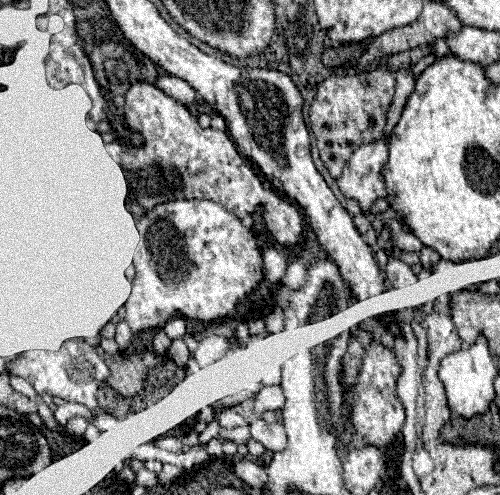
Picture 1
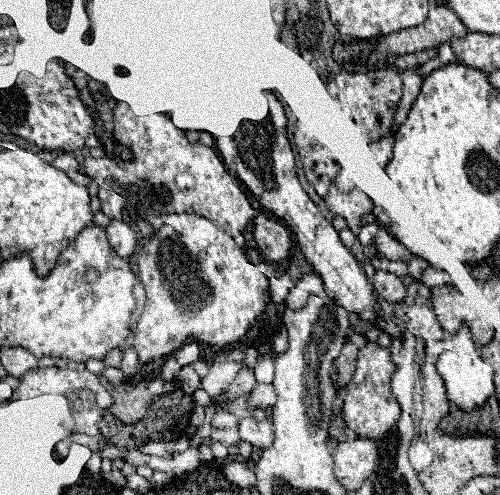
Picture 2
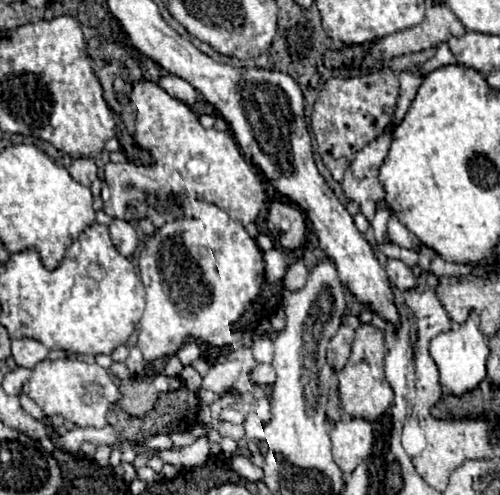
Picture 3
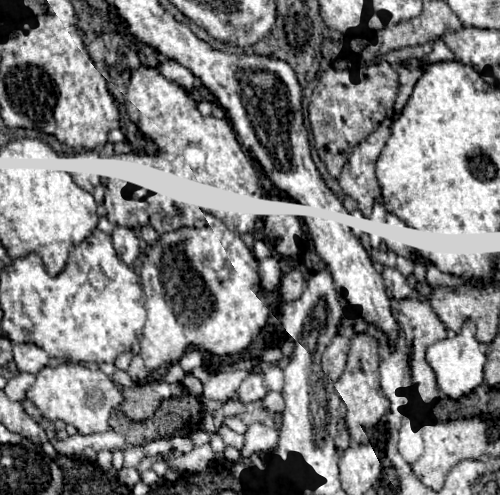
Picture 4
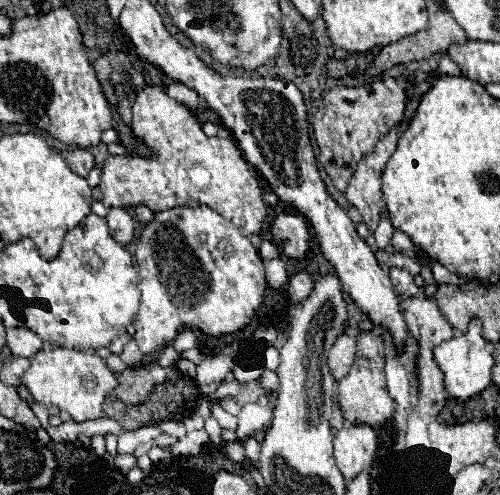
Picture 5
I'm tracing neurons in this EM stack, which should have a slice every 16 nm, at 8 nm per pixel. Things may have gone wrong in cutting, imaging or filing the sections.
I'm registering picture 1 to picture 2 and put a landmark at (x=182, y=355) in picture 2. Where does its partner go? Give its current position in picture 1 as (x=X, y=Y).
(x=170, y=327)

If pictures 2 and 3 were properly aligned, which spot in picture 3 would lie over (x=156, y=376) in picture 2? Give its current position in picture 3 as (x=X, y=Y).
(x=160, y=374)

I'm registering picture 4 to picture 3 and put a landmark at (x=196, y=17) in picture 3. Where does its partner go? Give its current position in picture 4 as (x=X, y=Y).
(x=194, y=3)

